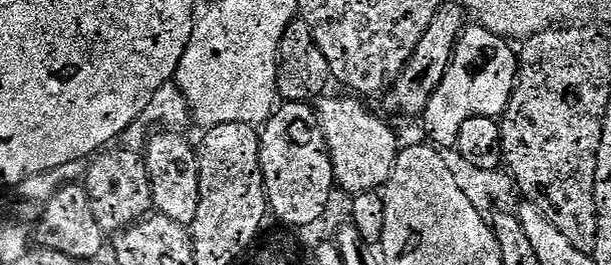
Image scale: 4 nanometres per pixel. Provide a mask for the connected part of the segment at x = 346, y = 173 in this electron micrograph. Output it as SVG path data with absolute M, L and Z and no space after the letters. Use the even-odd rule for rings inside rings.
M355 99L346 102L325 102L324 111L332 123L327 137L332 154L331 168L337 173L337 182L343 189L353 192L376 191L388 183L397 163L397 134L377 114ZM369 166L373 166L369 170Z

